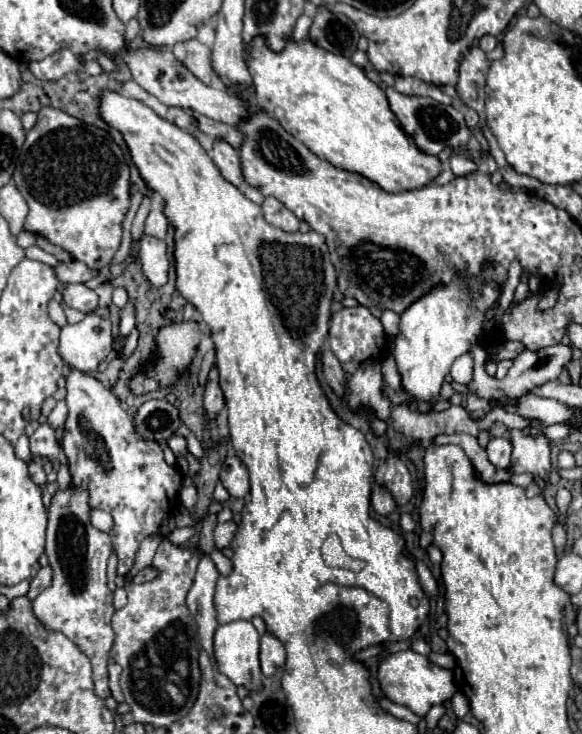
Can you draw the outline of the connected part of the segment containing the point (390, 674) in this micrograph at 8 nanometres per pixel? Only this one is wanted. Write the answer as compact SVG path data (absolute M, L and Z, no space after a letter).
M404 650L404 652L396 652L396 654L388 656L378 668L378 678L380 678L380 686L386 694L386 698L410 708L418 716L426 716L426 712L432 706L444 704L446 700L450 700L456 694L456 684L454 684L452 672L432 664L426 656L422 656L414 650Z

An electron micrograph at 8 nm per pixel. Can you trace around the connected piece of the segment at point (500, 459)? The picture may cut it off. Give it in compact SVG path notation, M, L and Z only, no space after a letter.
M492 438L488 442L488 460L498 468L498 470L508 470L510 468L510 454L512 454L512 444L506 438Z

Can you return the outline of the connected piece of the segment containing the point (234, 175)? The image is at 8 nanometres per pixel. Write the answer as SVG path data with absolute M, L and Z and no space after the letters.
M214 140L212 160L218 166L218 170L220 170L224 180L228 180L234 186L242 186L244 184L244 176L242 176L242 170L240 170L240 156L230 144Z

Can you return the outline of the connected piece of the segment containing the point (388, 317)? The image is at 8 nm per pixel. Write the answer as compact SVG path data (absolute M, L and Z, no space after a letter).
M386 310L386 312L382 314L380 322L382 322L382 326L384 326L386 334L388 334L390 338L394 338L394 336L396 336L396 330L398 330L398 324L400 324L400 316L398 316L396 312L390 312L390 310Z

